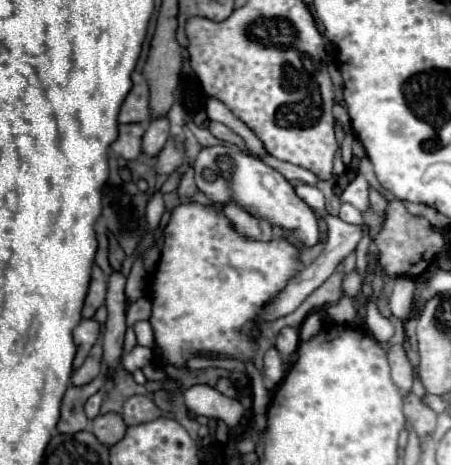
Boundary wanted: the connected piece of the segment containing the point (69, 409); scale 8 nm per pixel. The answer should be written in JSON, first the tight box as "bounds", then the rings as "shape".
{"bounds":[57,377,103,433],"shape":[[[97,377],[95,381],[91,381],[89,385],[83,385],[83,387],[69,387],[65,397],[63,397],[63,403],[61,403],[61,419],[57,423],[57,431],[59,433],[77,433],[77,431],[83,431],[87,427],[87,417],[83,413],[83,405],[85,401],[97,393],[103,385],[103,377]]]}

